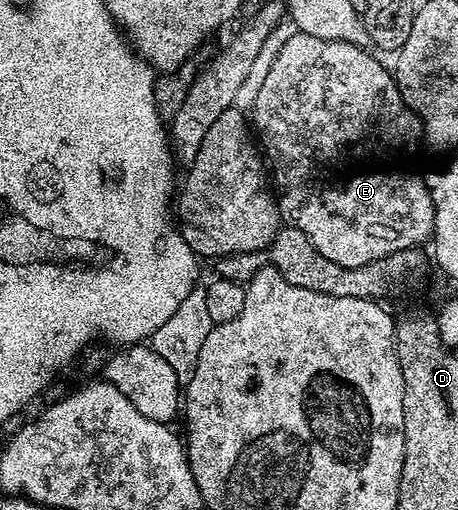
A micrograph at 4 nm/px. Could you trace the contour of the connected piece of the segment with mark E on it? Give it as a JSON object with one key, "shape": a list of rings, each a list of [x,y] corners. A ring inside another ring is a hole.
{"shape":[[[298,31],[290,35],[286,43],[282,43],[282,51],[278,51],[266,79],[262,79],[258,95],[250,101],[250,121],[262,150],[263,160],[270,170],[270,181],[278,198],[281,222],[289,229],[302,231],[302,235],[306,235],[306,239],[314,243],[314,247],[322,256],[330,259],[330,263],[338,263],[340,267],[362,267],[403,249],[423,246],[423,241],[427,242],[431,238],[434,227],[434,203],[430,199],[428,182],[423,176],[416,177],[415,171],[412,170],[412,136],[418,133],[417,122],[412,110],[405,103],[404,96],[400,94],[396,78],[390,72],[389,66],[387,69],[375,52],[372,54],[367,53],[368,51],[362,45],[320,39],[318,35],[306,35]]]}

